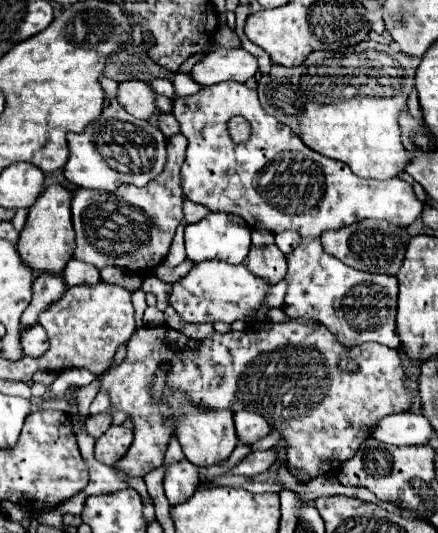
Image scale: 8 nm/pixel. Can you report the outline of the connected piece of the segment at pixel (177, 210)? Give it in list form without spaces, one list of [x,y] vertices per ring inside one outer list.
[[[175,134],[167,140],[167,162],[163,172],[147,186],[137,188],[123,184],[113,194],[77,188],[71,200],[71,218],[77,234],[75,258],[97,266],[119,266],[131,272],[141,272],[149,266],[149,272],[165,260],[175,228],[183,220],[183,191],[180,170],[185,162],[187,140],[183,134]]]

